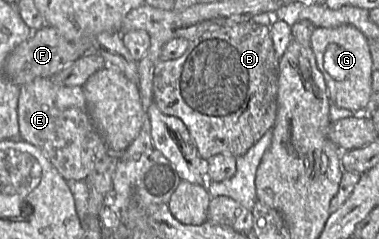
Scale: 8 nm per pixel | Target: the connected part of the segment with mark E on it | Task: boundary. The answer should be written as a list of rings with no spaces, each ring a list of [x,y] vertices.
[[[36,78],[20,87],[18,99],[19,137],[39,148],[66,180],[85,180],[98,159],[103,158],[109,149],[94,128],[87,110],[83,87],[67,87],[56,84],[52,78]]]

